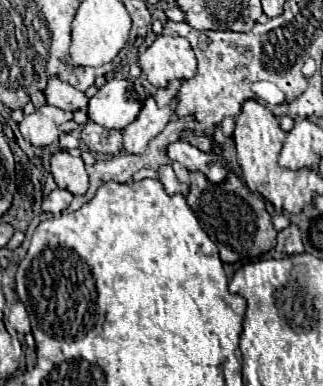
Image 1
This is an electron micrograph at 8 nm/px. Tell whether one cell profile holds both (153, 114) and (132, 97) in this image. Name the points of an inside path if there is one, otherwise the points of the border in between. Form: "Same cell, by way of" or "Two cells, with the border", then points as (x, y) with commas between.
Two cells, with the border (123, 131), (128, 124), (134, 122), (138, 117), (147, 95)

